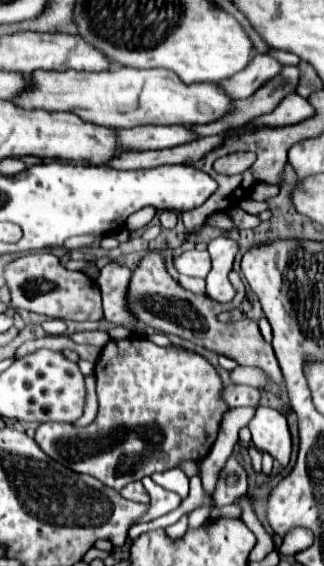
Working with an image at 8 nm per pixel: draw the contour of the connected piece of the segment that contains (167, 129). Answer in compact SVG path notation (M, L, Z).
M159 125L159 127L133 127L119 129L119 141L133 151L145 149L167 149L199 139L195 131L183 125Z

